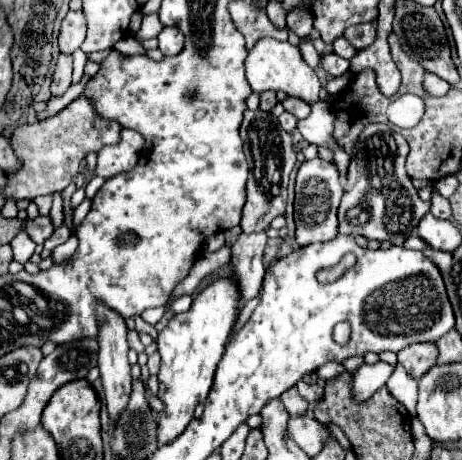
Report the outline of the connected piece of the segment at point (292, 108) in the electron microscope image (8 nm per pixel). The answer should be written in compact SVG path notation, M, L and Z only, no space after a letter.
M289 96L289 98L285 98L281 104L285 106L287 112L295 114L299 120L301 120L301 118L307 118L309 112L311 112L311 106L309 106L305 100L301 100L301 98L293 98L293 96Z

